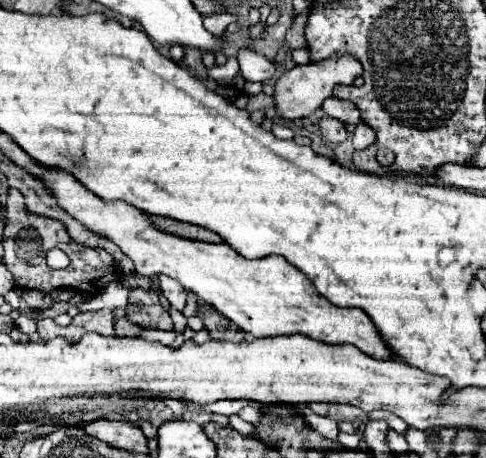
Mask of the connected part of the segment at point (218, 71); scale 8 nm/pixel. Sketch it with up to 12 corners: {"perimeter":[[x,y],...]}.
{"perimeter":[[236,57],[226,65],[214,65],[208,75],[218,83],[230,85],[240,67]]}

